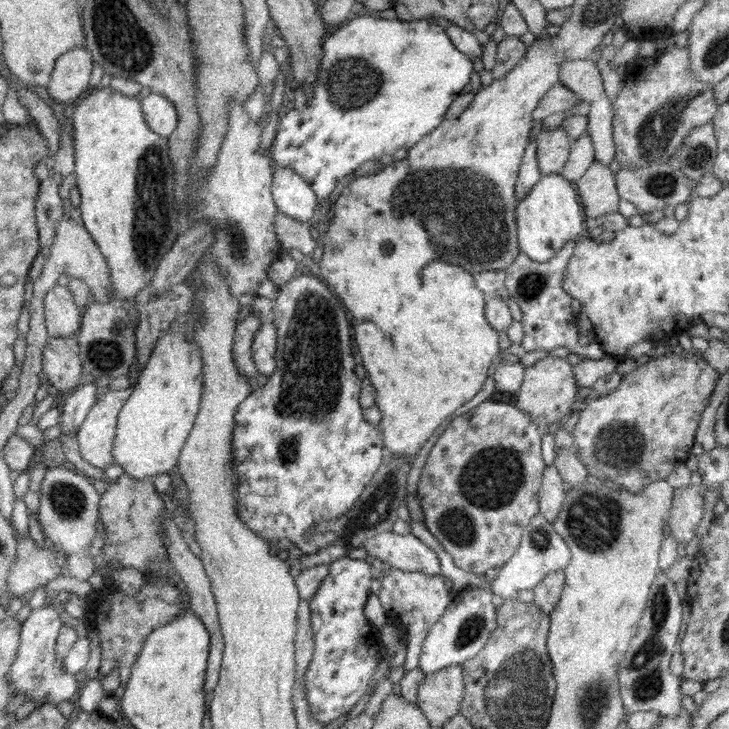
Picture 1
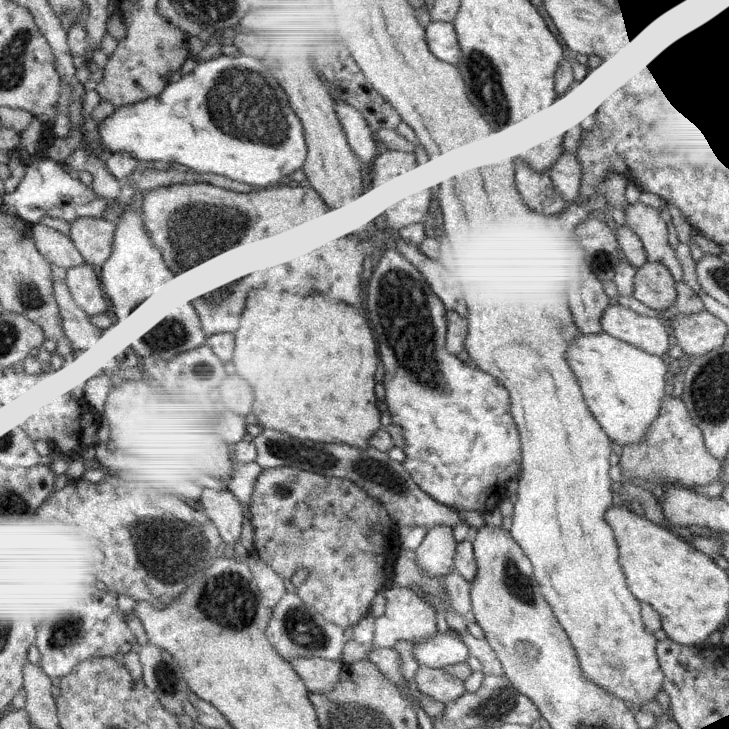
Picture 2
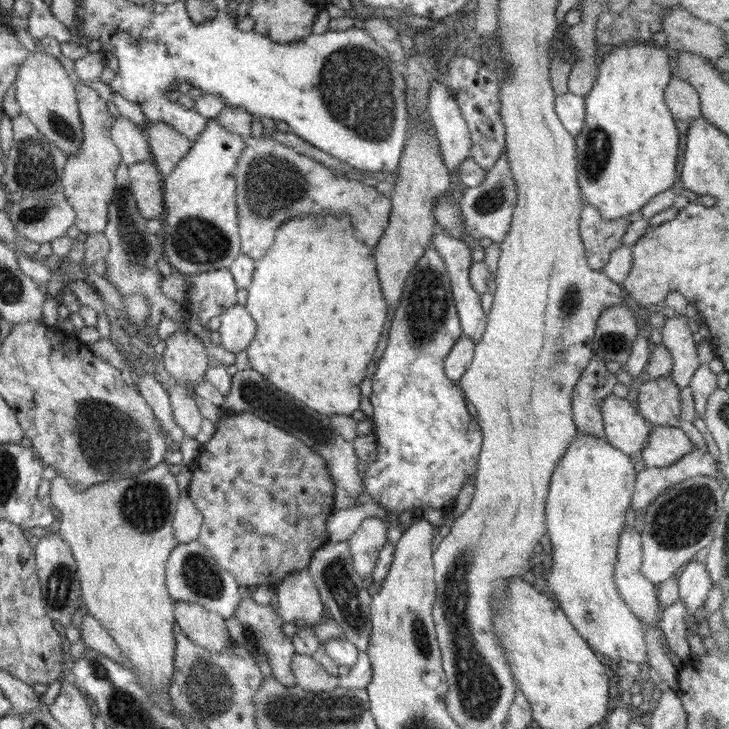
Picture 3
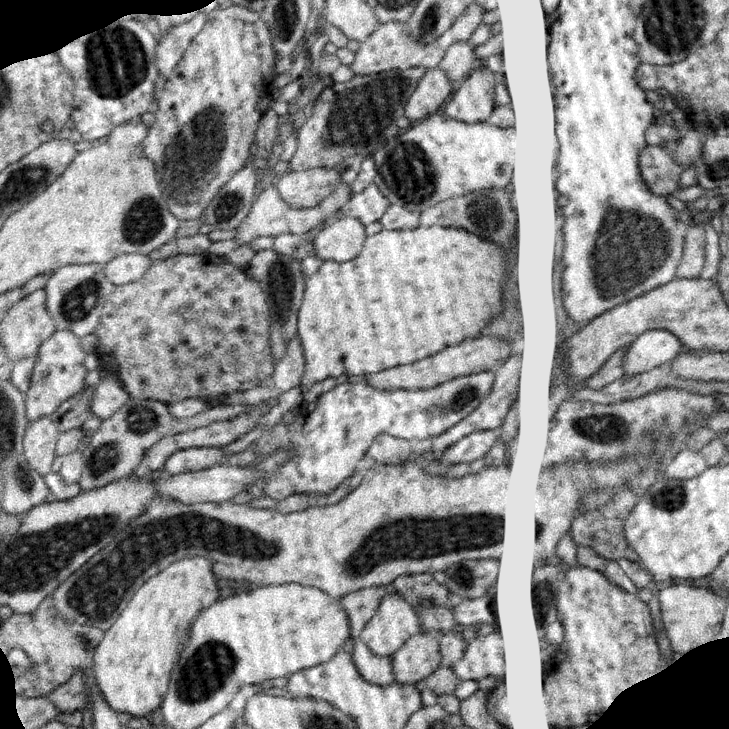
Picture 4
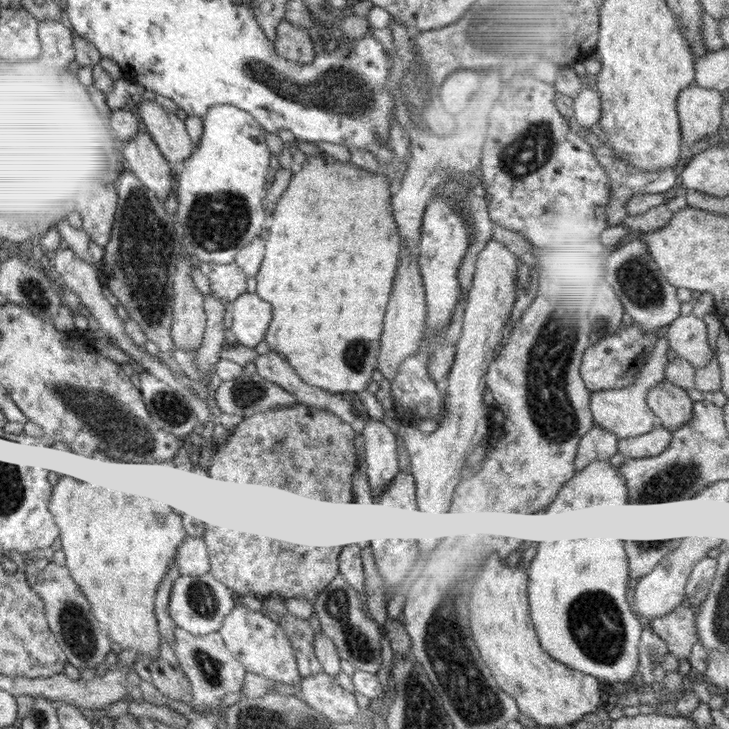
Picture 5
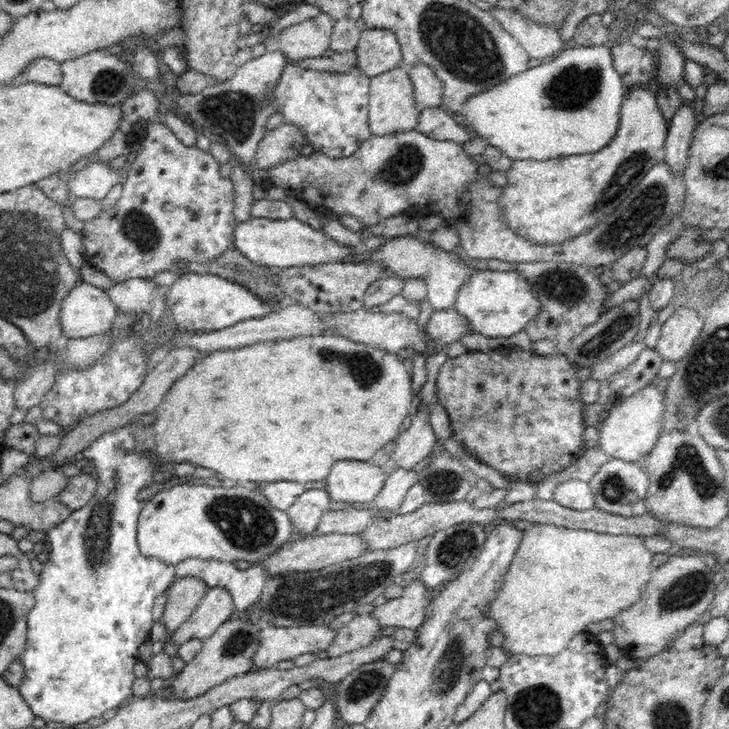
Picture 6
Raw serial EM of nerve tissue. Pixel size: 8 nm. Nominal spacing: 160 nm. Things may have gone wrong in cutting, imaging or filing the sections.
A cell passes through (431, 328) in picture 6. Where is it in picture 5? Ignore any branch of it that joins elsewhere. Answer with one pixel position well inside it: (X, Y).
(382, 452)

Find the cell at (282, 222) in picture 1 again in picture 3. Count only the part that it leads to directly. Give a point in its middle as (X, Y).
(487, 210)

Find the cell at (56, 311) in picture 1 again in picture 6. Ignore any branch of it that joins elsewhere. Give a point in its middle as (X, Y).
(309, 39)

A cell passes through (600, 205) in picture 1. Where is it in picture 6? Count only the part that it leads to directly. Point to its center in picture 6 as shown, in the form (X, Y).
(212, 613)

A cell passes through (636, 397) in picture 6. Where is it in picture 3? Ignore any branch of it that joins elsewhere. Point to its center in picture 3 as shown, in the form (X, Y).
(265, 625)

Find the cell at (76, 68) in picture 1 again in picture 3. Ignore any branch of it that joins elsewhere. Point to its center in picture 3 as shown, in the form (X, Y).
(681, 98)

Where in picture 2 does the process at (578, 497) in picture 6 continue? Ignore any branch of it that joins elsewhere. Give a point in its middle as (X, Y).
(272, 587)

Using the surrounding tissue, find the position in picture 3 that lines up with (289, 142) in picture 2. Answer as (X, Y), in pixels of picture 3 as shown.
(386, 134)

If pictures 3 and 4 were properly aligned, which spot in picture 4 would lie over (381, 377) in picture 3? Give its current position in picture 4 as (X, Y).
(352, 385)

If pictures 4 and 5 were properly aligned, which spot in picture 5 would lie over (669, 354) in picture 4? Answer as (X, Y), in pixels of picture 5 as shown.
(465, 87)

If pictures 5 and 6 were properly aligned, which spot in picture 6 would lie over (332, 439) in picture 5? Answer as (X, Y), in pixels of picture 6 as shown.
(462, 383)

